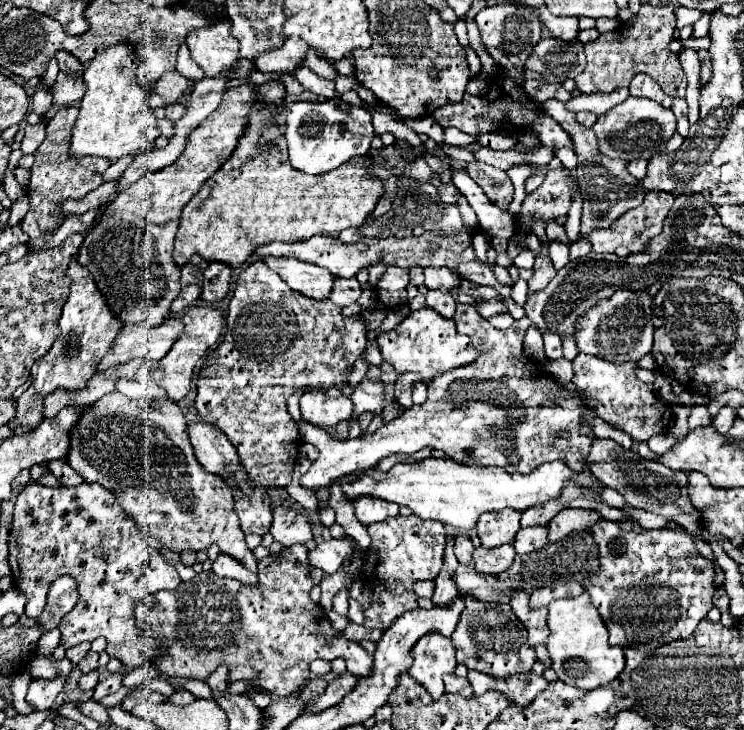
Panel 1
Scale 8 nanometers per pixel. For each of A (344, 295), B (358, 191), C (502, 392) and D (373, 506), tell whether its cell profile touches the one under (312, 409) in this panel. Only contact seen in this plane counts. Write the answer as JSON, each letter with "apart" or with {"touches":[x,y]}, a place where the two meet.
{"A":"apart","B":"apart","C":{"touches":[312,423]},"D":"apart"}

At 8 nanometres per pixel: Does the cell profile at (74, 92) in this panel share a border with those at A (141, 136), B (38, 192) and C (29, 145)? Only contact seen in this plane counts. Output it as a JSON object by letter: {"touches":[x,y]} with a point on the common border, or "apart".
{"A":{"touches":[85,86]},"B":{"touches":[68,105]},"C":"apart"}

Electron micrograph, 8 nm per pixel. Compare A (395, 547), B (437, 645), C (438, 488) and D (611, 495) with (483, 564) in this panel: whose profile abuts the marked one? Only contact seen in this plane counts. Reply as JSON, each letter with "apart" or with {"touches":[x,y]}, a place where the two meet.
{"A":"apart","B":"apart","C":"apart","D":"apart"}

